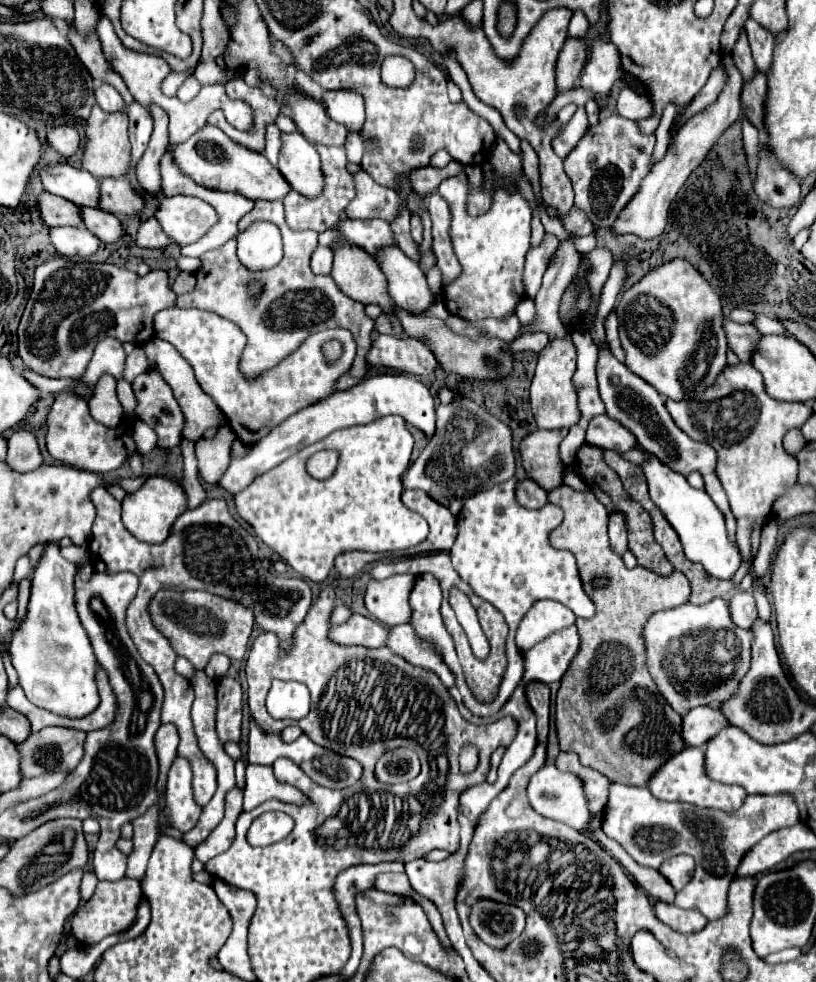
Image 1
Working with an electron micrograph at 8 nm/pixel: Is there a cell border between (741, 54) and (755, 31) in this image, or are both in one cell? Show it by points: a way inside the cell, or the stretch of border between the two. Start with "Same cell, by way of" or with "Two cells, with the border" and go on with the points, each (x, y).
Two cells, with the border (743, 30), (746, 32), (748, 43), (752, 52), (752, 57), (758, 69)

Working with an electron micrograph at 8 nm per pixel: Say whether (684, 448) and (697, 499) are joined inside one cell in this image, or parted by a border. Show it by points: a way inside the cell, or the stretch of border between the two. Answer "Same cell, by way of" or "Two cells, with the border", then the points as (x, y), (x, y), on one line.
Two cells, with the border (638, 443), (647, 452), (651, 452), (653, 456), (661, 460), (663, 464), (668, 464), (670, 469), (680, 472), (687, 477)

